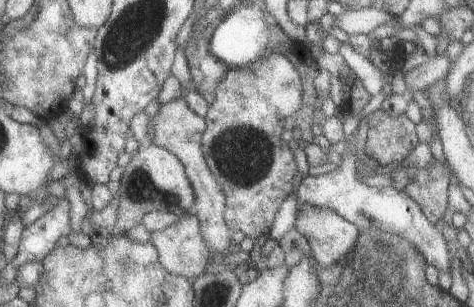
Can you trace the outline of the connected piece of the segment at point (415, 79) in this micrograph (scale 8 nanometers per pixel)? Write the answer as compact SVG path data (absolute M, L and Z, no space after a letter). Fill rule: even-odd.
M444 55L429 58L419 67L408 69L404 75L407 89L412 92L425 90L428 85L435 83L438 79L445 78L452 62Z

